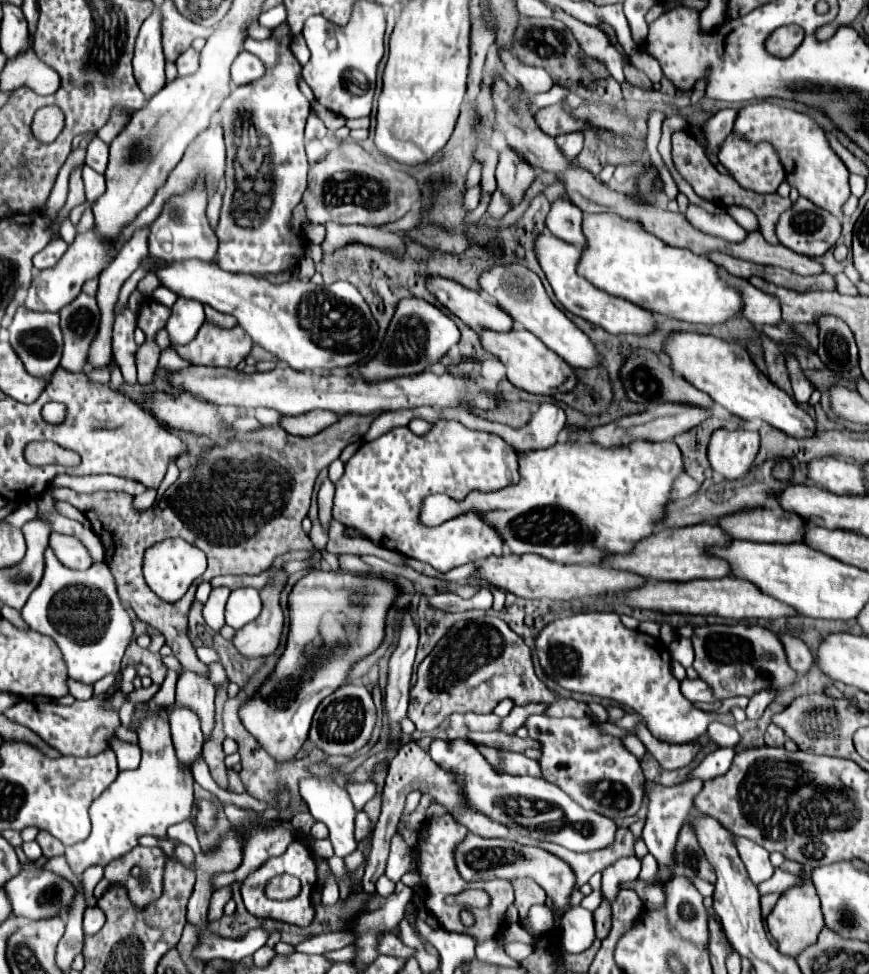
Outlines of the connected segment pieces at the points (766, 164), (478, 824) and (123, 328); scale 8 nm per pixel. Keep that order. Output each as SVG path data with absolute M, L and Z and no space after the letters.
M731 132L719 152L719 162L731 172L735 174L735 180L747 188L747 190L753 190L753 192L775 192L777 186L781 184L781 180L785 180L785 170L783 170L783 164L781 164L781 158L779 158L779 152L773 148L773 144L769 142L747 142L747 138L743 138L741 134L735 134Z
M409 742L409 744L401 746L401 750L391 760L389 770L387 770L387 778L385 778L385 786L383 786L383 798L381 798L381 816L379 816L375 832L373 832L373 844L371 844L371 852L369 852L365 874L363 874L363 890L365 892L373 892L377 878L385 872L385 862L387 862L387 854L389 854L389 840L397 832L399 812L405 808L405 798L415 788L419 788L423 794L429 794L437 804L443 804L449 812L453 810L455 816L459 816L459 822L469 828L469 832L479 834L483 838L507 838L509 836L507 826L501 826L499 822L491 820L483 812L479 814L479 810L475 810L467 804L467 800L463 798L463 786L455 780L455 772L441 768L439 764L435 764L429 758L429 754L425 750L421 750L415 742Z
M127 308L121 312L121 316L117 316L113 324L113 356L127 384L137 382L137 370L135 370L137 344L133 340L135 326L137 326L137 318Z

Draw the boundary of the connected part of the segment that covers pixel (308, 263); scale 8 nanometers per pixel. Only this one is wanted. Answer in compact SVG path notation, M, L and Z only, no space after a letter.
M309 256L303 257L300 260L298 267L298 277L301 280L310 280L316 273L314 261Z

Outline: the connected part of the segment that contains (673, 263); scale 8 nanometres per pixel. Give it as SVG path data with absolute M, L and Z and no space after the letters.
M585 214L583 234L587 236L589 244L587 244L587 250L583 250L583 262L579 262L579 274L583 274L589 282L593 282L595 288L611 296L631 300L655 314L663 314L663 316L693 322L693 324L713 326L713 324L725 324L727 320L743 316L743 298L739 288L729 286L719 276L719 266L713 264L709 258L697 256L685 248L667 246L653 234L647 234L645 230L641 230L641 226L635 226L633 222L627 222L613 214Z

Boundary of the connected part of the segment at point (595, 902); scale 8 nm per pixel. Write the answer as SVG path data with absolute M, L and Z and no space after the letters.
M593 874L593 876L591 876L591 888L592 892L583 898L580 905L594 912L602 901L601 874Z

